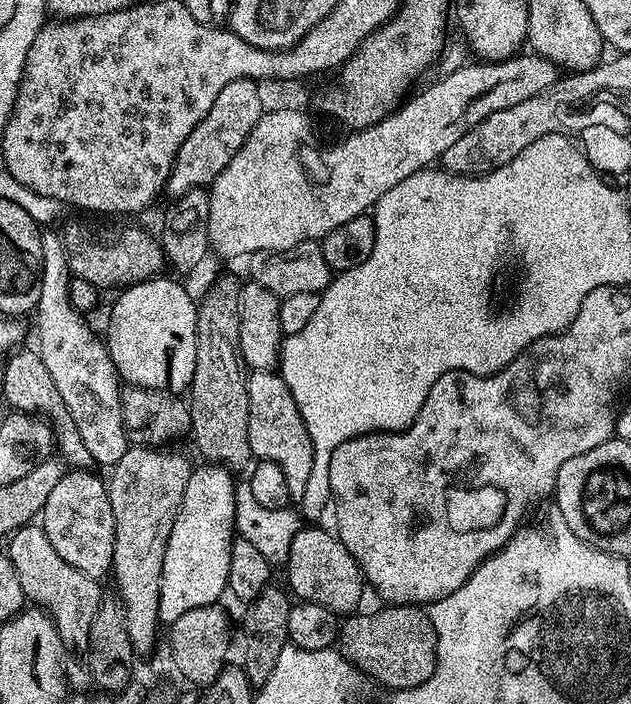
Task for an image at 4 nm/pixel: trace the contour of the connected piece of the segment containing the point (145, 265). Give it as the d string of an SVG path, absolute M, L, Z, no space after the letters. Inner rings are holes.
M68 224L62 228L62 235L73 277L86 279L99 290L140 284L144 280L159 277L163 273L160 271L166 268L164 248L159 239L140 228L128 228L118 233L116 240L99 240L91 236L82 225Z

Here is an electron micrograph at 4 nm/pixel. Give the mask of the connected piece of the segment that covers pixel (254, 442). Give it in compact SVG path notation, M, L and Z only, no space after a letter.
M249 371L246 376L248 382L248 405L250 418L248 419L248 437L250 450L257 461L274 463L282 470L282 475L289 487L289 494L293 501L300 501L302 494L306 494L306 481L310 478L310 466L314 466L312 443L306 434L302 416L298 414L298 406L290 394L279 371L257 372Z

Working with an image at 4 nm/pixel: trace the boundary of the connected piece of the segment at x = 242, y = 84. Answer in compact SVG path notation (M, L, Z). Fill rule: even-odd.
M245 78L230 82L216 92L214 106L206 110L206 118L202 118L202 122L198 122L198 126L190 130L190 138L186 138L186 142L182 142L178 150L166 185L167 191L172 191L173 197L181 196L189 188L204 188L211 185L216 176L222 174L222 170L226 170L230 158L234 158L242 142L246 142L252 127L266 111L266 105L260 101L260 92L256 88L259 88L257 81Z

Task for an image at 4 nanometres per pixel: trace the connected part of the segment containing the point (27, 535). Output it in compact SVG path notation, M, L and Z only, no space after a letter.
M39 523L24 524L17 528L7 537L6 544L14 574L18 574L18 586L22 586L25 597L35 607L43 608L52 617L58 630L58 638L62 638L62 646L66 650L87 649L90 642L90 622L94 622L94 614L98 614L100 605L101 581L82 574L82 570L74 570L70 562L65 562L58 555L58 550L54 550L50 538L46 538L46 530Z

